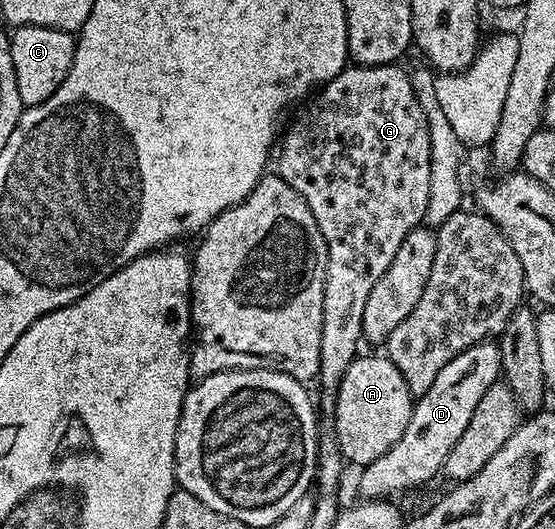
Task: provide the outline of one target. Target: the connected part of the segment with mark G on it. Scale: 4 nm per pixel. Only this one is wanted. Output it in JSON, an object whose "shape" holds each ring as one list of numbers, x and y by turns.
{"shape":[[400,64,390,66,349,65,339,76,324,83,319,93,315,95,317,98,297,116,296,123,285,134,283,131,282,141,278,146,278,154,280,150,280,167,278,167,280,178,286,180,286,184,290,184,290,188,294,188,294,192,298,192,298,196,302,196,302,200,306,200,306,204,310,204,310,212,314,212,314,220,326,240,326,248,328,249,326,288,322,300,322,348,320,349,320,373,318,375,318,383,320,382,321,388,324,389,320,398,318,394,318,410,321,415,335,415,336,390,342,384,342,376,346,376,346,368,350,368,350,364,358,357,356,345,362,342,364,332,362,312,366,312,366,296,370,296,370,288,374,288,374,284,378,284,382,272,386,272,386,268,390,268,390,260,394,260,394,252,398,252,402,240,406,240,406,236,410,236,410,232,421,225,427,216,431,170,430,131,427,127,426,112,422,110,418,96,415,95,409,71,404,71,402,67,403,65]]}

